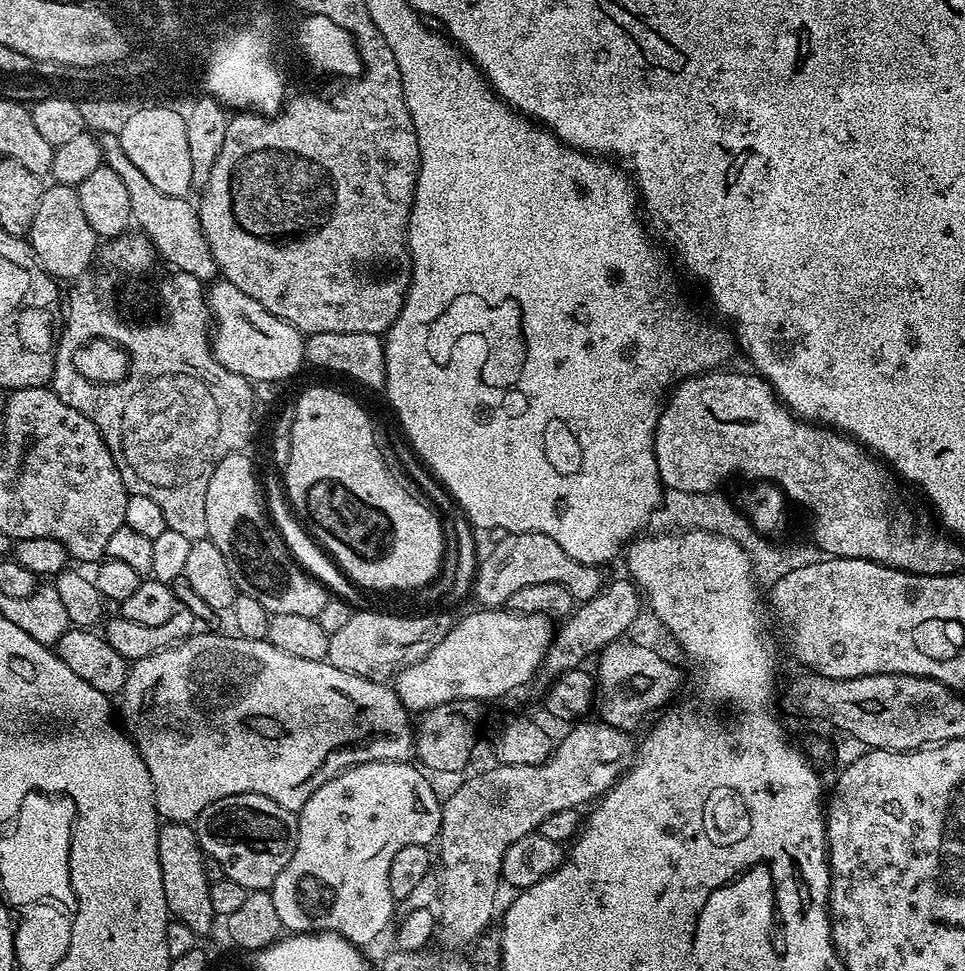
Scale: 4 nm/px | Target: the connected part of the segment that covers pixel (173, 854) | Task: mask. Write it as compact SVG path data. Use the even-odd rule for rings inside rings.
M161 823L158 834L158 866L162 866L162 886L168 903L168 911L175 919L190 926L190 930L200 938L204 938L214 923L208 889L210 882L206 878L206 869L202 866L204 858L204 849L196 840L191 823Z

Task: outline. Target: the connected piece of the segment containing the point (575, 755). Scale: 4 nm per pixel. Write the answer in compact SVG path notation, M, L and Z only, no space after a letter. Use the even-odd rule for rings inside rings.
M599 718L593 720L585 719L583 722L576 722L571 725L572 728L558 743L551 749L548 757L544 760L543 764L538 765L506 765L497 763L496 768L488 768L481 776L472 776L469 780L464 780L452 793L449 794L448 800L443 801L440 809L440 835L438 837L438 845L440 844L440 856L438 852L438 868L440 872L440 908L438 907L438 936L445 940L448 944L466 944L471 945L480 937L484 936L489 931L488 923L492 920L492 915L496 912L496 895L499 894L500 888L502 889L502 860L506 850L513 846L518 838L525 838L527 835L535 833L542 822L546 822L546 818L550 818L550 814L558 814L558 810L570 810L571 808L579 809L580 804L587 805L589 802L595 801L597 798L609 792L613 784L628 771L629 766L632 765L634 759L634 740L632 744L632 736L624 732L620 728L615 728L609 724L605 724Z

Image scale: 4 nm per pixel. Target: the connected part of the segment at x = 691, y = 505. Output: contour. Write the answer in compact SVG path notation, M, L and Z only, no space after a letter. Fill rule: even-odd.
M653 448L650 462L656 464L656 500L654 510L649 510L646 519L640 520L637 528L627 531L627 541L644 544L644 540L680 540L680 536L716 536L716 540L728 540L744 552L748 560L748 576L752 579L752 592L762 598L771 591L780 578L790 574L814 559L817 559L817 547L810 540L792 546L778 546L761 532L757 531L749 519L740 513L721 495L706 488L676 488L664 483L664 472L660 472L658 450Z

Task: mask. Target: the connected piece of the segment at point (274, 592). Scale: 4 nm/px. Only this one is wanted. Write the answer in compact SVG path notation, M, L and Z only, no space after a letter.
M243 451L231 452L218 462L214 474L210 474L210 486L206 486L206 530L207 539L222 550L222 558L226 558L226 567L230 570L230 578L234 578L237 593L258 598L262 606L266 606L269 614L306 614L317 616L330 599L330 593L292 557L286 541L280 537L278 529L272 525L268 512L264 509L264 496L260 493L260 484L256 481L256 468L252 460L244 456Z

